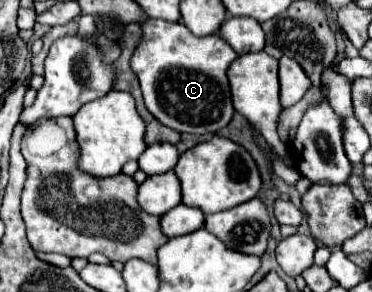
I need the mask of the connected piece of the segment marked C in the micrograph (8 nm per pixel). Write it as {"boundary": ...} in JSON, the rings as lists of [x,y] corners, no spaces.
{"boundary":[[[148,18],[142,24],[142,36],[140,36],[138,46],[132,52],[130,66],[134,74],[140,78],[140,88],[144,94],[146,108],[150,110],[150,114],[154,114],[154,118],[158,118],[164,126],[170,126],[178,132],[192,132],[192,134],[202,136],[202,134],[214,134],[222,130],[234,114],[226,70],[230,62],[236,58],[238,56],[234,54],[230,44],[222,42],[222,38],[218,38],[216,34],[200,38],[200,36],[190,34],[186,26],[182,26],[180,22]]]}

